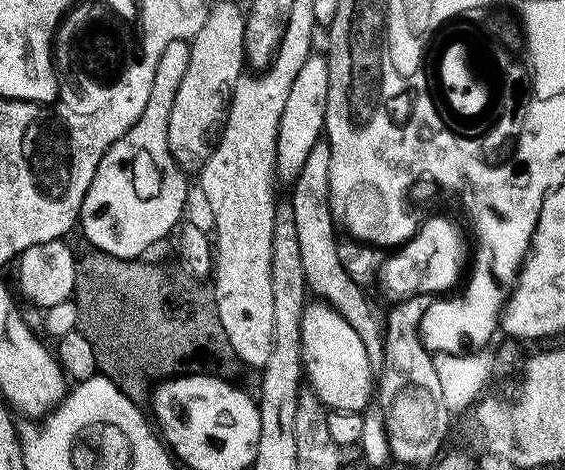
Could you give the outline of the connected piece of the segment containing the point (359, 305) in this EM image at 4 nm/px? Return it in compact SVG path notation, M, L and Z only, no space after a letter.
M319 140L310 150L301 172L294 179L292 196L288 200L295 217L296 236L299 237L306 285L315 297L340 312L340 316L344 316L344 320L347 320L348 324L355 329L368 355L370 367L378 372L384 364L384 348L382 347L384 326L381 316L379 318L366 298L363 292L365 289L348 276L348 272L345 272L340 262L339 241L334 228L336 219L330 202L330 158L329 142Z

